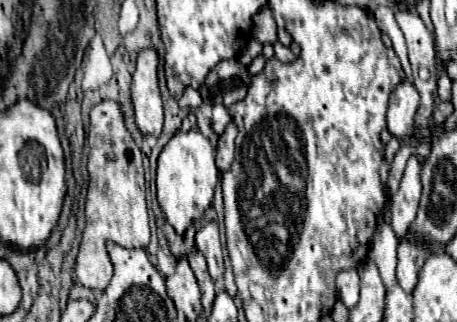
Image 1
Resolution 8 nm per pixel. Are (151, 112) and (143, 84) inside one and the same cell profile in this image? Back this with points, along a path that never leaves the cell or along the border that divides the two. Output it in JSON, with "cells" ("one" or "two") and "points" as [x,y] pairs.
{"cells":"one","points":[[151,98]]}

